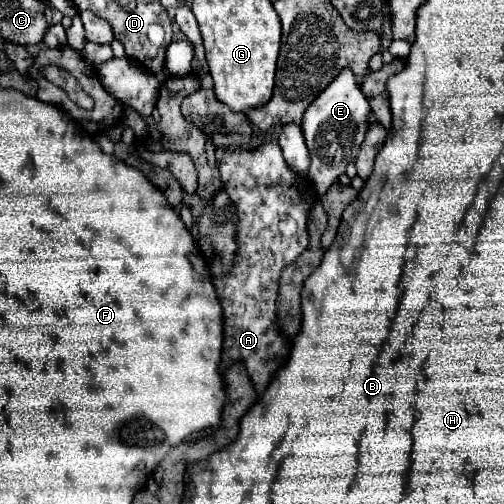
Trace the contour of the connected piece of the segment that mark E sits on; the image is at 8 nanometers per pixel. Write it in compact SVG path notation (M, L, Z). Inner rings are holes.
M341 70L331 86L327 86L327 90L323 90L323 94L319 94L319 98L315 98L315 102L311 102L309 110L303 114L301 130L311 152L311 168L307 178L311 180L319 196L323 196L327 188L339 178L339 174L345 172L347 164L355 162L369 126L369 116L369 102L359 90L351 70Z

